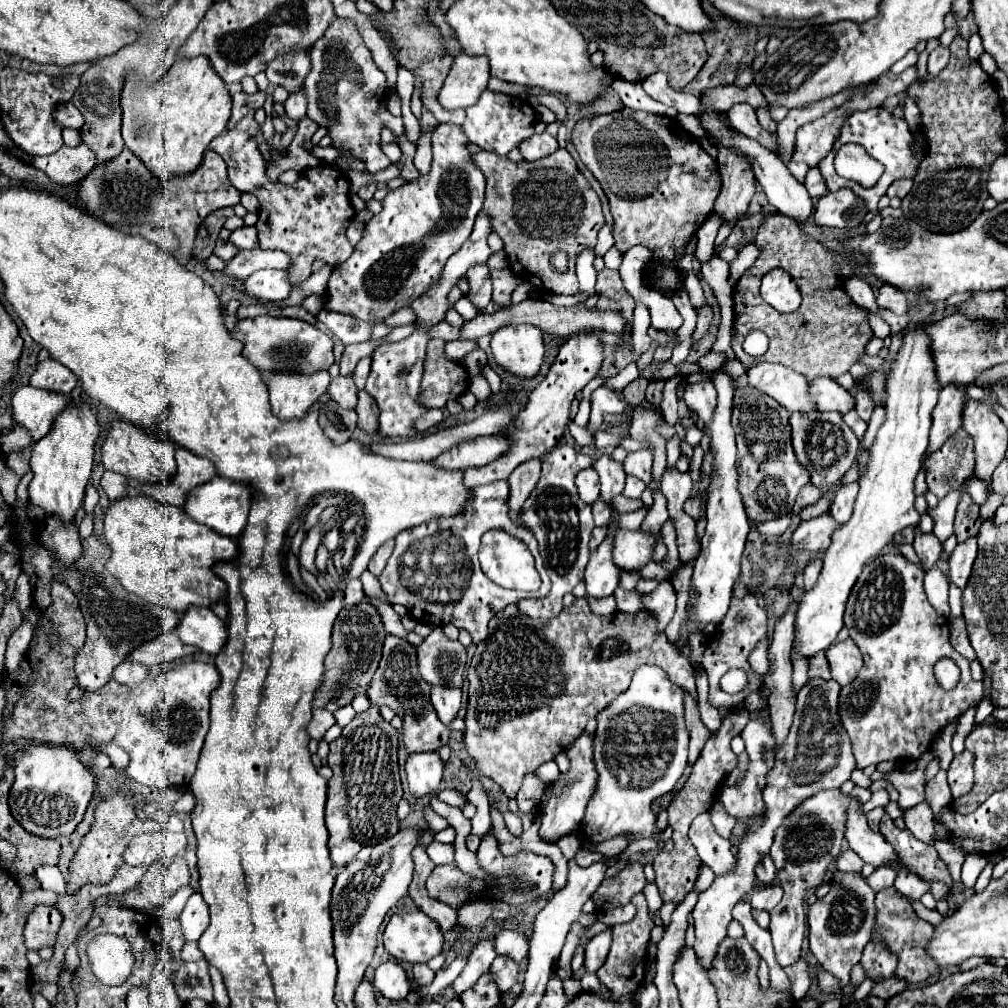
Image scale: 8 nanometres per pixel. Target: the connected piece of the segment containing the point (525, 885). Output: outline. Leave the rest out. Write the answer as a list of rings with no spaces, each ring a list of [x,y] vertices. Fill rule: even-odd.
[[[487,833],[481,839],[481,845],[477,849],[477,859],[479,859],[481,867],[485,867],[493,875],[493,885],[491,885],[491,889],[485,891],[485,895],[491,895],[495,901],[505,901],[505,903],[521,907],[521,903],[527,905],[552,889],[555,868],[547,857],[530,852],[524,853],[524,851],[513,855],[513,857],[503,857],[493,833]]]

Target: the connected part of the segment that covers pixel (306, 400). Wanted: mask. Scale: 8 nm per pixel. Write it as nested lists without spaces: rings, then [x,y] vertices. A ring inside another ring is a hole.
[[[269,371],[265,375],[269,387],[271,409],[279,419],[303,417],[305,411],[325,393],[329,387],[329,373],[315,371],[311,375],[291,371]]]

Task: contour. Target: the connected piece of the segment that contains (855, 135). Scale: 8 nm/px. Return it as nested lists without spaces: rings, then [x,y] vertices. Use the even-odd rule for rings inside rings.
[[[875,107],[875,109],[867,109],[867,111],[853,111],[849,117],[845,117],[843,121],[843,127],[841,127],[841,133],[835,141],[835,147],[829,151],[829,155],[825,159],[821,159],[819,163],[819,169],[825,177],[825,183],[827,183],[827,189],[831,193],[839,191],[839,189],[851,189],[857,197],[861,197],[867,205],[867,211],[875,211],[877,209],[877,203],[879,199],[885,195],[887,187],[895,181],[895,179],[901,179],[901,177],[915,177],[915,171],[919,167],[919,161],[913,159],[911,155],[911,133],[909,133],[909,127],[907,127],[907,121],[905,119],[897,119],[893,117],[889,111],[885,111],[883,107]],[[845,143],[857,143],[861,147],[865,147],[865,151],[881,161],[885,165],[885,173],[881,177],[881,181],[871,187],[871,189],[863,189],[861,185],[857,185],[855,181],[847,181],[843,177],[839,177],[835,173],[835,167],[833,167],[833,159],[835,159],[835,153],[839,151],[839,147],[843,147]]]

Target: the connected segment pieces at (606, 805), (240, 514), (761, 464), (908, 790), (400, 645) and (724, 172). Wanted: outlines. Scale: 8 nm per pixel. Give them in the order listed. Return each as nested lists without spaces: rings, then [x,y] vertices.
[[[645,665],[645,667],[639,667],[633,675],[633,681],[629,685],[627,691],[623,691],[613,703],[609,703],[599,715],[597,715],[597,729],[595,729],[595,737],[593,737],[593,763],[597,767],[597,787],[587,803],[587,811],[585,811],[585,817],[581,821],[581,827],[579,827],[579,833],[585,841],[591,841],[591,843],[601,843],[601,841],[607,841],[607,839],[613,839],[613,837],[619,837],[619,835],[625,835],[629,841],[639,841],[639,839],[653,839],[653,841],[659,841],[663,831],[657,831],[657,817],[653,815],[651,811],[651,801],[669,793],[675,783],[679,781],[679,777],[683,775],[685,771],[685,765],[687,765],[687,743],[689,743],[689,735],[687,735],[687,729],[685,729],[685,719],[683,719],[683,691],[681,687],[677,687],[675,683],[669,681],[669,677],[659,669],[659,667],[653,667],[653,665]]]
[[[213,477],[211,481],[197,485],[193,491],[189,491],[185,503],[183,503],[183,511],[197,523],[203,523],[207,527],[211,527],[213,531],[233,537],[237,539],[241,535],[241,531],[245,529],[247,523],[247,513],[251,507],[251,491],[245,485],[239,485],[235,481],[223,479],[223,477]]]
[[[741,379],[741,387],[735,391],[733,399],[733,429],[737,435],[737,483],[745,513],[751,521],[769,521],[791,513],[799,489],[809,483],[809,473],[793,455],[787,421],[789,413],[775,399],[769,399],[769,395],[761,391],[753,391],[753,387]]]
[[[925,751],[919,759],[917,759],[917,767],[915,771],[907,773],[907,771],[889,771],[889,773],[881,773],[881,771],[875,771],[871,781],[879,781],[879,779],[887,779],[897,791],[899,791],[899,807],[903,811],[915,807],[917,803],[925,801],[925,795],[923,795],[923,785],[925,785],[925,771],[927,771],[927,765],[933,761],[933,751]]]
[[[387,635],[383,645],[383,659],[373,675],[371,685],[367,687],[367,695],[373,705],[387,705],[403,719],[403,741],[409,753],[437,751],[449,739],[449,729],[441,723],[441,719],[437,719],[437,713],[433,711],[433,705],[429,701],[429,689],[431,685],[419,675],[417,649],[411,647],[407,639]]]
[[[717,145],[717,149],[717,163],[723,185],[713,207],[713,215],[717,215],[723,223],[737,223],[745,217],[757,183],[753,177],[753,169],[741,155],[729,151],[727,147]]]

